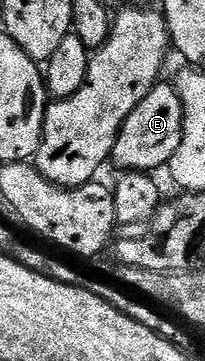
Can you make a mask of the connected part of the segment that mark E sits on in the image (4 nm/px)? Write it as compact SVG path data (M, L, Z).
M157 81L156 85L146 92L146 96L126 116L122 128L116 137L116 143L112 149L111 165L121 166L121 171L151 172L159 166L166 166L178 152L178 144L182 144L182 132L184 131L184 105L176 95L175 85Z

